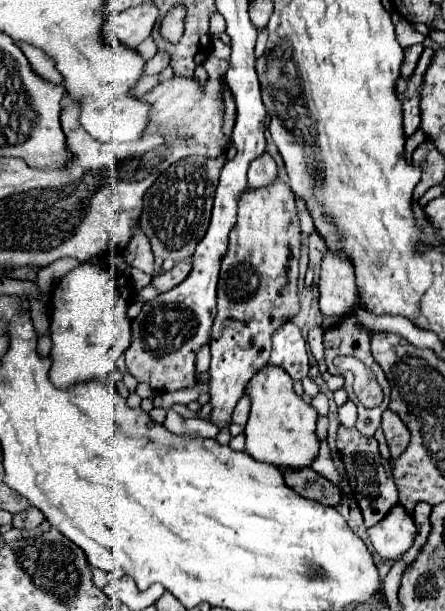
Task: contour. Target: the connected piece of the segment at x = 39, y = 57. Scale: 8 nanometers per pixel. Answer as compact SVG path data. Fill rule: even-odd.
M25 44L25 46L21 46L21 50L31 60L31 66L35 68L35 72L39 72L39 76L43 76L45 80L51 80L53 84L61 84L61 76L59 76L59 72L55 72L53 62L39 48L31 48Z

